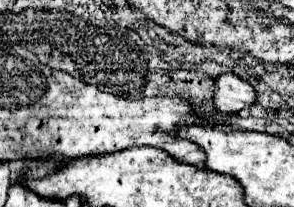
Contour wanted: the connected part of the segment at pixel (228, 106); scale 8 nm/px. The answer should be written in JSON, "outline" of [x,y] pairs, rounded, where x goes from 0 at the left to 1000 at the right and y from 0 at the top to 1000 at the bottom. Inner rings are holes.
{"outline":[[[769,348],[735,377],[735,444],[728,444],[735,531],[803,551],[850,502],[871,502],[871,435],[844,386],[816,377],[796,348]]]}

